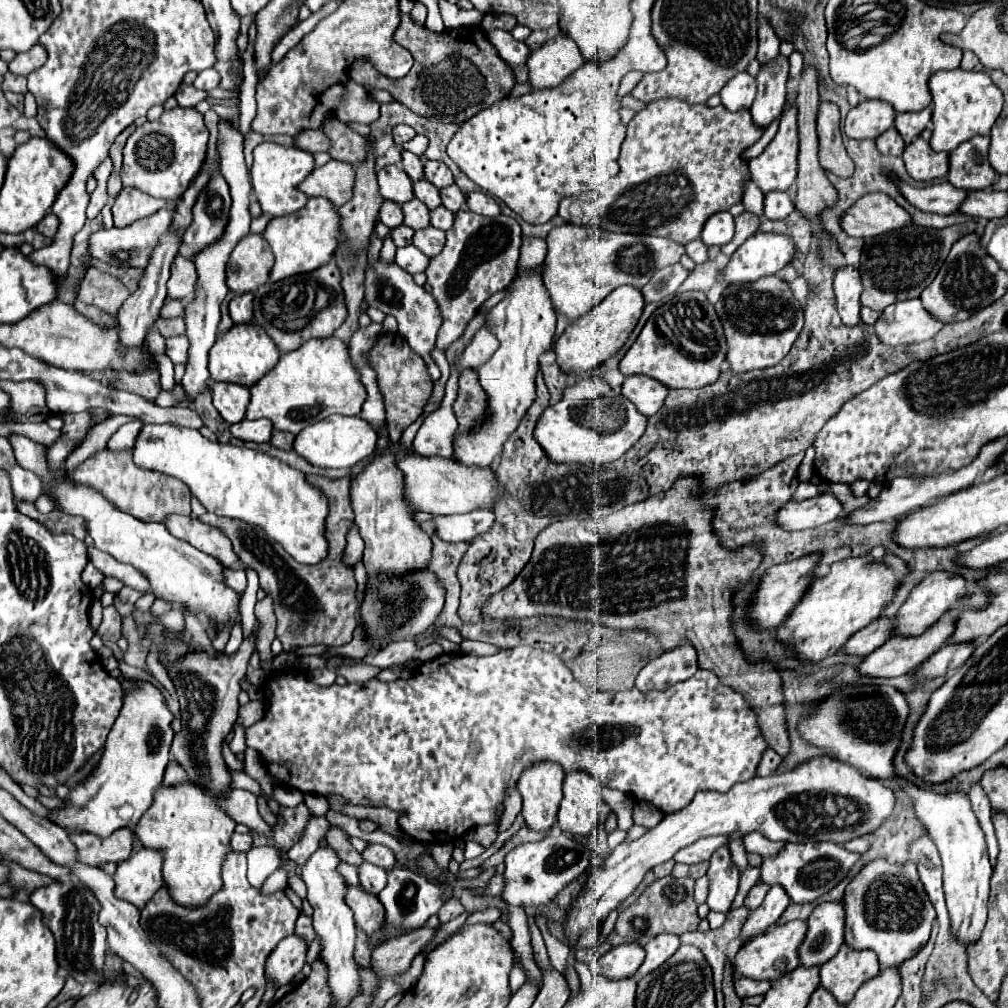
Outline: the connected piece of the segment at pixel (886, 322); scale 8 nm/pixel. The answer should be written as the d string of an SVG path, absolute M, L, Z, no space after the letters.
M920 298L890 304L874 324L878 338L886 346L914 344L934 338L942 330L942 322L930 316Z

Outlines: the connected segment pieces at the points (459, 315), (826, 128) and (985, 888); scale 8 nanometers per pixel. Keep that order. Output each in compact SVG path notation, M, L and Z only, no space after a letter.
M468 208L456 214L454 228L446 232L444 250L438 256L430 258L430 266L426 268L426 284L430 286L430 294L444 318L436 338L436 346L440 350L446 350L452 342L456 342L464 334L476 310L494 292L504 290L512 282L518 268L520 244L520 224L510 216L486 218L470 212Z
M820 104L816 118L818 132L818 160L826 172L832 172L840 178L850 178L854 174L854 162L850 160L840 134L840 112L836 104Z
M902 782L902 792L914 802L918 818L926 824L928 836L938 846L944 866L944 896L950 914L950 932L964 946L976 944L986 926L986 902L990 892L990 860L984 832L970 808L970 800L960 790L938 794L934 790L920 790L910 782Z

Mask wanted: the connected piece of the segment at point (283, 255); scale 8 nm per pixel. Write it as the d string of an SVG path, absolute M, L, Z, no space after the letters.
M310 198L308 204L294 212L280 218L272 218L264 230L264 236L274 252L274 268L270 272L270 282L290 278L294 274L310 272L314 268L320 268L322 264L330 262L340 240L340 216L338 208L326 200L326 198Z

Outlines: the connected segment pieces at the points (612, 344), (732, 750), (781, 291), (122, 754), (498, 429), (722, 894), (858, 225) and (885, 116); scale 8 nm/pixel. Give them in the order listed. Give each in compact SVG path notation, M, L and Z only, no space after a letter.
M620 286L612 290L598 306L594 306L590 312L586 312L584 316L568 324L568 328L556 340L554 352L560 368L570 374L582 374L602 364L602 360L608 360L610 356L614 356L614 352L618 352L618 348L626 342L626 338L634 330L642 314L642 308L644 308L644 300L638 288Z
M516 646L516 648L500 650L498 654L492 654L492 656L442 654L430 662L420 664L418 670L408 680L396 680L396 682L382 682L378 678L372 678L364 684L318 686L312 682L310 674L286 668L286 670L270 674L262 684L262 692L268 702L266 714L260 722L246 728L246 746L260 752L260 756L266 762L268 772L274 778L278 778L280 782L286 782L286 768L288 768L288 776L290 776L288 784L292 784L292 788L304 794L308 792L308 794L318 794L324 798L342 796L348 804L354 804L354 806L390 808L394 812L400 812L398 826L418 842L458 840L464 832L468 832L474 826L494 824L498 820L498 808L504 804L506 790L518 784L520 774L528 766L534 766L538 762L558 762L564 772L582 770L590 774L592 778L596 778L600 786L620 790L624 794L630 794L634 800L650 802L658 810L670 814L670 812L678 812L684 806L688 806L698 790L728 790L736 782L754 778L758 762L764 750L768 748L750 704L738 692L724 686L710 670L698 670L692 678L684 680L682 684L674 684L674 688L668 688L662 692L648 692L646 696L638 692L638 688L610 694L610 692L600 692L594 686L580 684L578 680L574 680L572 670L560 660L560 656L534 648L534 646Z
M766 276L758 282L728 284L722 298L716 302L716 312L728 340L726 362L734 372L776 366L790 352L804 326L802 304L778 276Z
M138 680L138 688L124 696L124 706L114 722L96 768L64 798L64 808L50 810L46 818L66 832L88 832L110 836L118 828L134 828L140 816L152 806L154 792L162 784L168 750L174 738L170 728L172 712L168 710L160 690L150 682Z
M530 270L520 272L514 278L508 296L490 310L486 324L500 342L492 358L478 370L480 386L488 396L486 398L488 414L482 424L464 434L458 434L453 443L454 460L458 460L464 466L478 466L478 468L492 468L496 456L502 454L504 442L518 428L522 416L528 412L528 408L536 398L534 378L538 372L538 358L542 352L550 350L552 336L556 330L554 306L548 290L542 284L542 276L532 274Z
M720 846L712 854L708 878L710 878L708 900L712 900L712 904L708 904L710 910L728 914L732 908L732 900L738 892L738 878L740 878L740 872L730 862L728 846Z
M866 194L852 208L848 208L840 220L842 230L856 238L874 238L878 234L890 232L910 224L910 216L882 194Z
M862 100L854 106L844 124L848 138L878 138L894 124L894 108L882 100Z

